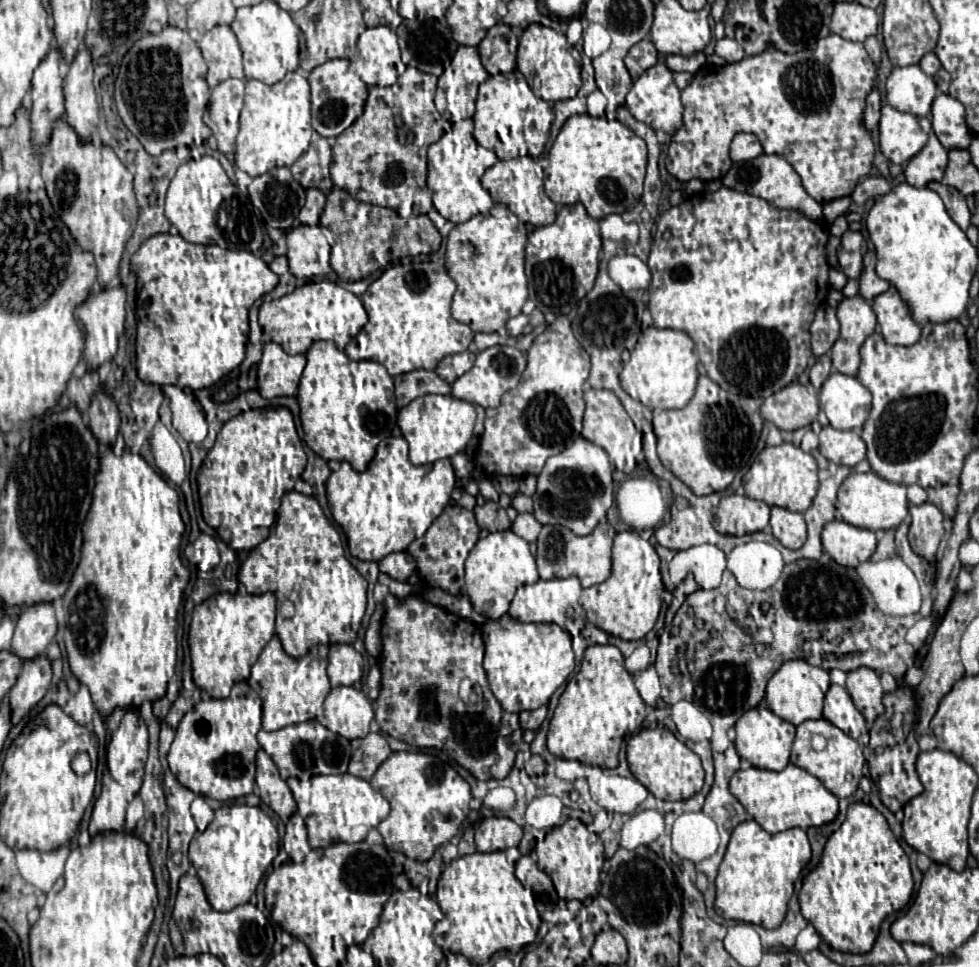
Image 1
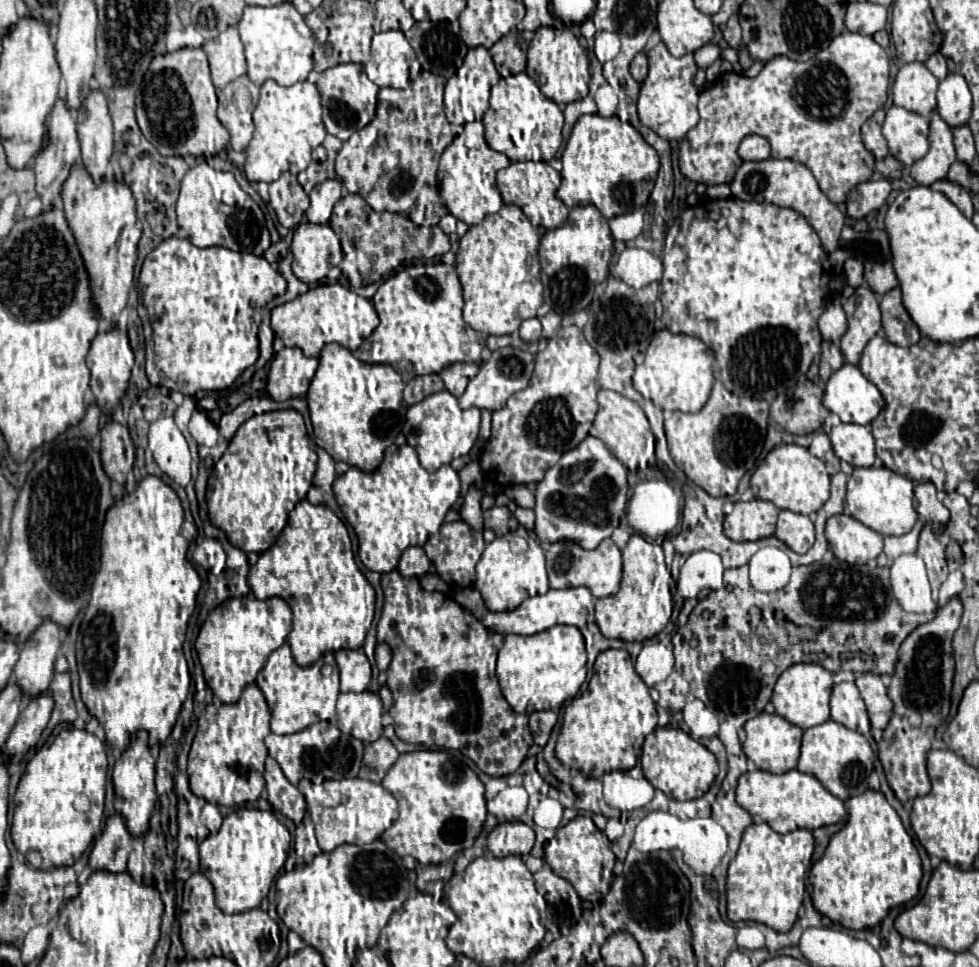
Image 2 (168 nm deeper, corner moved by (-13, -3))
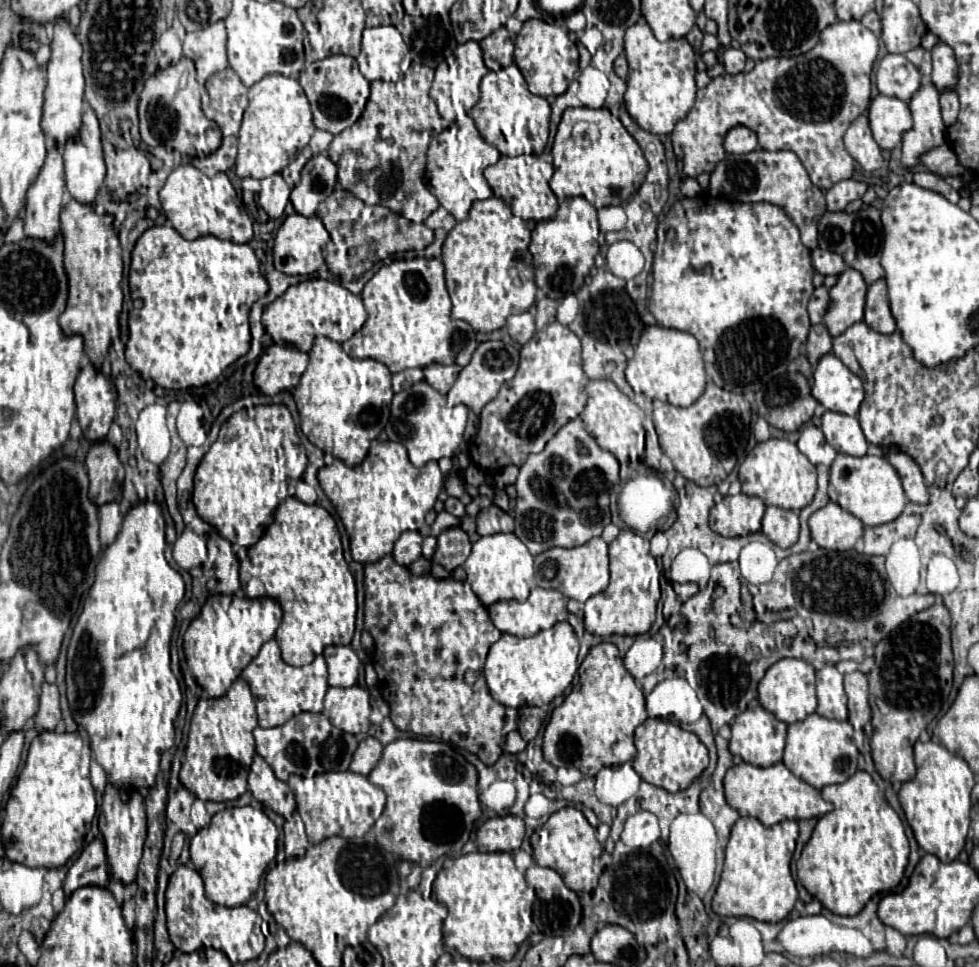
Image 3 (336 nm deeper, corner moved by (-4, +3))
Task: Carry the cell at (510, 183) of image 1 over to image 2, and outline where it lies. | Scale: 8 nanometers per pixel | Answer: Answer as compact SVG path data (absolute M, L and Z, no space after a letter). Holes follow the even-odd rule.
M523 161L523 163L511 163L509 167L501 169L497 173L497 189L503 197L503 203L513 203L517 207L523 209L525 217L537 225L537 227L545 227L545 229L555 229L561 227L567 221L567 207L565 203L561 203L561 199L557 197L557 189L561 185L561 175L559 171L555 171L548 162L545 161Z

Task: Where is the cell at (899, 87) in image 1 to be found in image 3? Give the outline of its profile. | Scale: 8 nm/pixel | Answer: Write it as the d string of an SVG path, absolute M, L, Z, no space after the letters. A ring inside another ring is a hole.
M886 55L876 71L876 87L882 95L896 97L900 101L910 101L920 89L922 75L906 59L906 55Z

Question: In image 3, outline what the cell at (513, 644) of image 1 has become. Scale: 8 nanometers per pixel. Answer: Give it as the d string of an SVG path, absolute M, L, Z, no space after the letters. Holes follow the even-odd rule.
M562 621L562 623L556 623L552 629L540 631L532 637L514 637L514 635L504 633L490 647L486 667L484 667L484 677L486 677L486 683L488 683L492 697L498 703L518 709L522 705L536 705L536 707L548 705L554 697L558 697L566 691L566 687L572 683L576 671L578 671L578 637L576 637L572 625Z

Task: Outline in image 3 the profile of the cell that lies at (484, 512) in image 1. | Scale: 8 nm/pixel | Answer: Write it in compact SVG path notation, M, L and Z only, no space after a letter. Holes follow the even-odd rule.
M490 505L486 509L480 509L476 515L476 527L480 535L492 535L492 533L506 533L514 529L514 521L510 515L506 515L500 507Z

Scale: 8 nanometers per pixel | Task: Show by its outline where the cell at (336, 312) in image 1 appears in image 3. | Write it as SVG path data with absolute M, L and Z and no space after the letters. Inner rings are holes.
M306 279L298 285L292 285L286 289L282 297L278 297L268 309L264 309L262 325L278 345L290 345L298 351L310 351L314 337L324 335L332 341L344 343L348 341L364 321L368 319L368 313L364 309L364 303L360 295L350 293L338 283L324 281L324 279Z

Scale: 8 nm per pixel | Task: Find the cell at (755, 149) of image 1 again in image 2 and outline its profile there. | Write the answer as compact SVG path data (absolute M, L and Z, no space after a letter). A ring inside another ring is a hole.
M747 135L739 145L739 157L743 161L763 161L769 159L771 147L769 141L761 135Z

